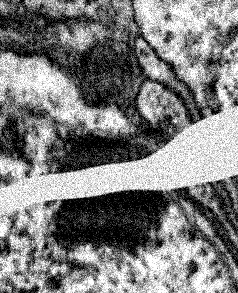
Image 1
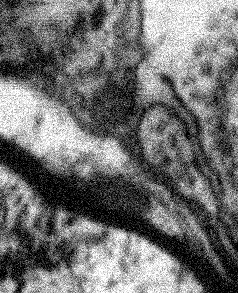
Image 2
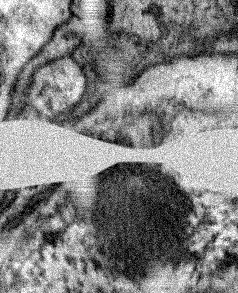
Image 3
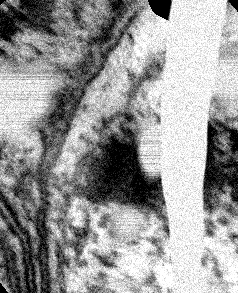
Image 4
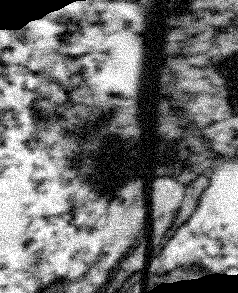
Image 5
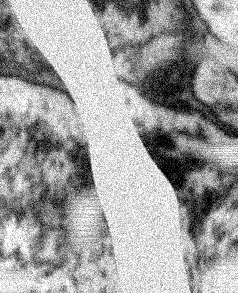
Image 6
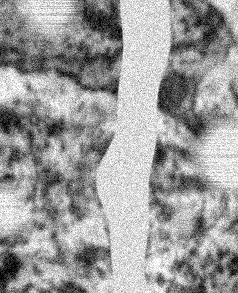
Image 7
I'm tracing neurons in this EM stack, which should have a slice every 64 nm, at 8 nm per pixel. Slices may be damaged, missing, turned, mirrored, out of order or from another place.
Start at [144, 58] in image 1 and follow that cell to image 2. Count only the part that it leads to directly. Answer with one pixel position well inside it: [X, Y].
[160, 91]

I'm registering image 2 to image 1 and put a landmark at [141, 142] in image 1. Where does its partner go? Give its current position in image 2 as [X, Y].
[133, 183]

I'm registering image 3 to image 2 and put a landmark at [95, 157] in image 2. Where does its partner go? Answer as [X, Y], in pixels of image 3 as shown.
[131, 115]

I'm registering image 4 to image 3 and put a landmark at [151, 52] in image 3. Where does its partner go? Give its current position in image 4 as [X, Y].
[88, 68]

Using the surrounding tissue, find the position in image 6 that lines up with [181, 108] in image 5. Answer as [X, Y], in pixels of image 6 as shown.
[126, 46]

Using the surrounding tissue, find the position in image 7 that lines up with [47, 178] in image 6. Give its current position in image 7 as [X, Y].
[53, 160]

